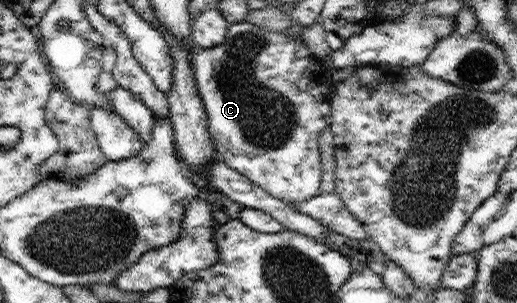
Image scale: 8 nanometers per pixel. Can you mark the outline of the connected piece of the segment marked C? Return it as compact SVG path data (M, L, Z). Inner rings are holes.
M242 21L232 23L227 28L225 41L220 45L215 45L213 48L200 48L196 43L192 43L189 49L191 53L191 68L194 74L194 81L196 82L198 93L202 98L208 120L208 131L212 136L215 151L219 159L223 162L245 175L252 183L263 187L272 197L277 197L288 204L293 201L306 201L322 193L320 189L321 177L323 174L320 161L319 137L325 127L332 123L331 106L329 101L335 93L335 87L332 83L313 83L314 66L322 64L320 59L316 57L306 45L306 42L301 38L302 33L298 33L295 38L290 38L284 35L284 32L268 31L262 27L250 24L249 21Z

